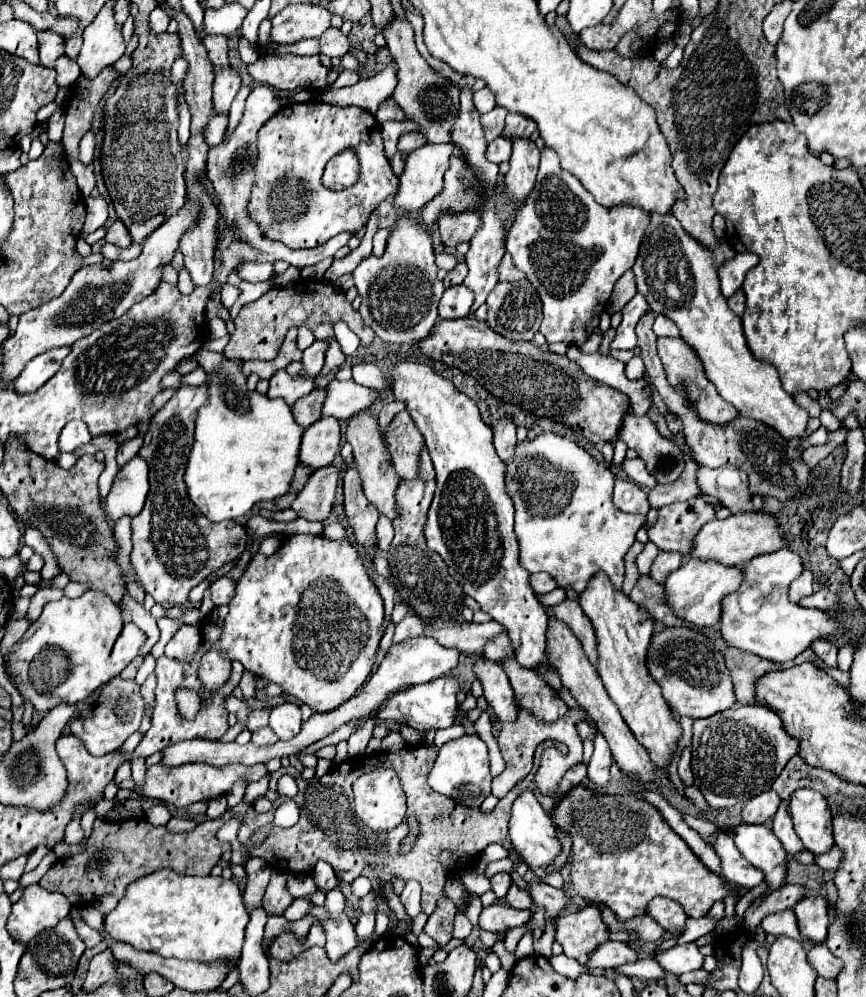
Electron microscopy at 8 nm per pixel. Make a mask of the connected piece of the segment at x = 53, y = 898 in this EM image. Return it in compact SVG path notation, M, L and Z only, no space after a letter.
M31 884L25 888L21 900L13 904L7 930L15 940L29 942L41 930L53 928L69 914L69 910L71 904L63 894L47 892L39 884Z

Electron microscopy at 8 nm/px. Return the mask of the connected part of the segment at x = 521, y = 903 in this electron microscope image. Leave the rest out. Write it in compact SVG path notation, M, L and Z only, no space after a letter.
M515 884L509 888L509 894L505 896L505 900L513 908L531 908L531 904L533 904L531 896L527 892L521 892Z

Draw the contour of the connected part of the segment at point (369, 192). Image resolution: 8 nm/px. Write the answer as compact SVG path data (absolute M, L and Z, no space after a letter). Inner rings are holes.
M293 102L259 130L255 182L247 210L265 238L279 240L289 248L313 248L341 232L359 232L367 224L369 214L397 186L399 178L385 158L381 128L373 114L357 106ZM345 144L359 154L359 180L347 190L329 190L321 182L325 164ZM295 208L305 210L297 212Z

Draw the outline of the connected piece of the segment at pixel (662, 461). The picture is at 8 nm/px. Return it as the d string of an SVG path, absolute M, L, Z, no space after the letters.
M629 410L629 414L623 418L619 438L629 448L637 450L639 458L647 464L647 470L657 478L659 484L671 484L681 476L685 468L683 452L657 432L647 414L637 416L633 410Z

